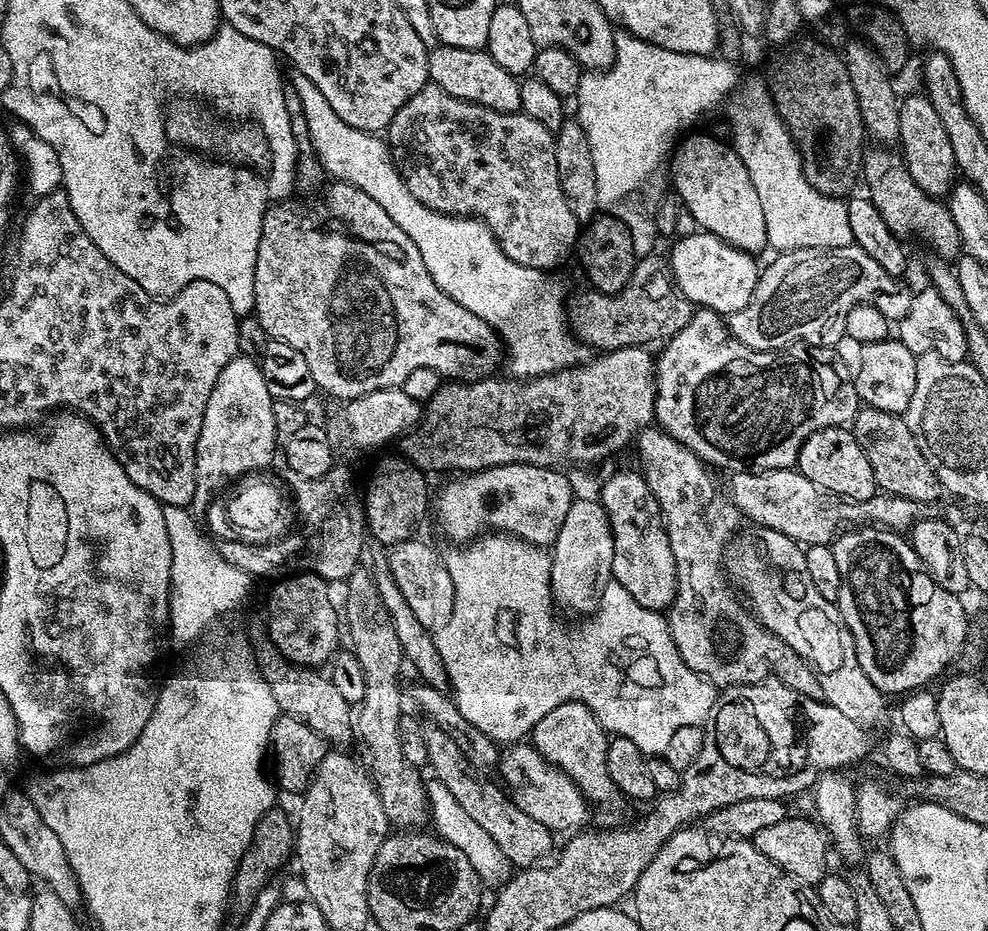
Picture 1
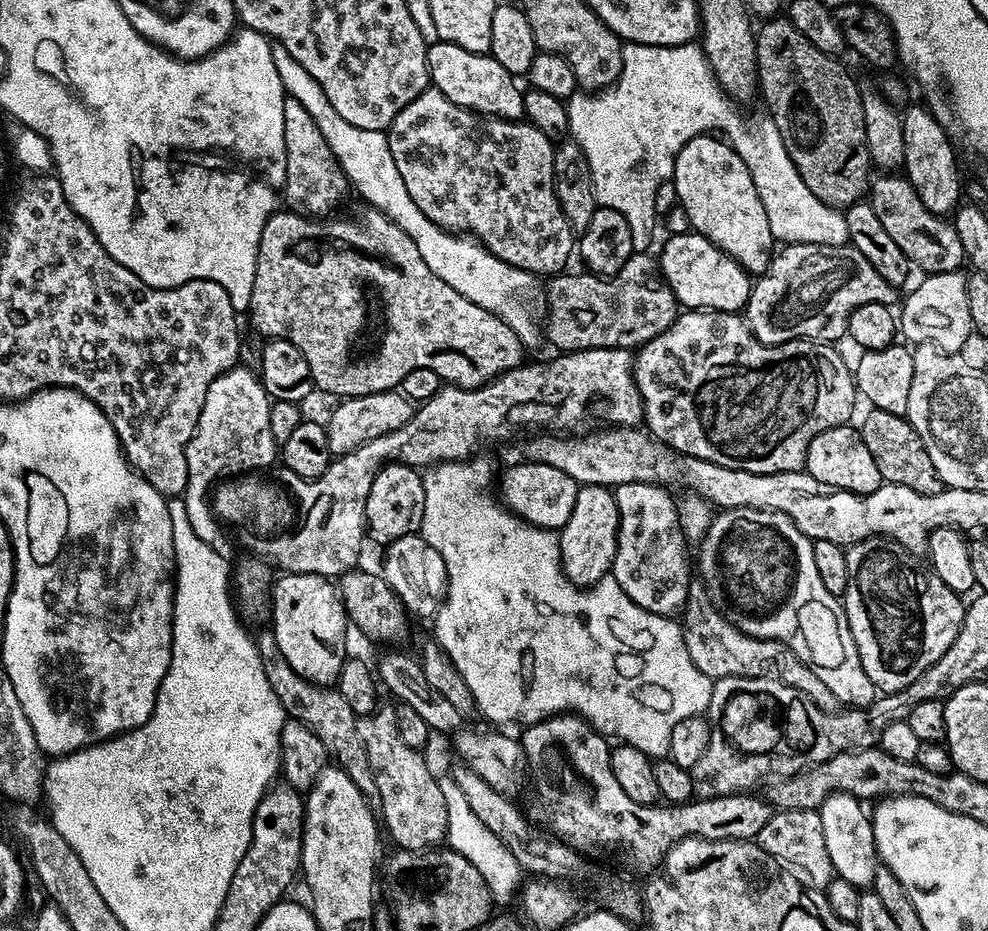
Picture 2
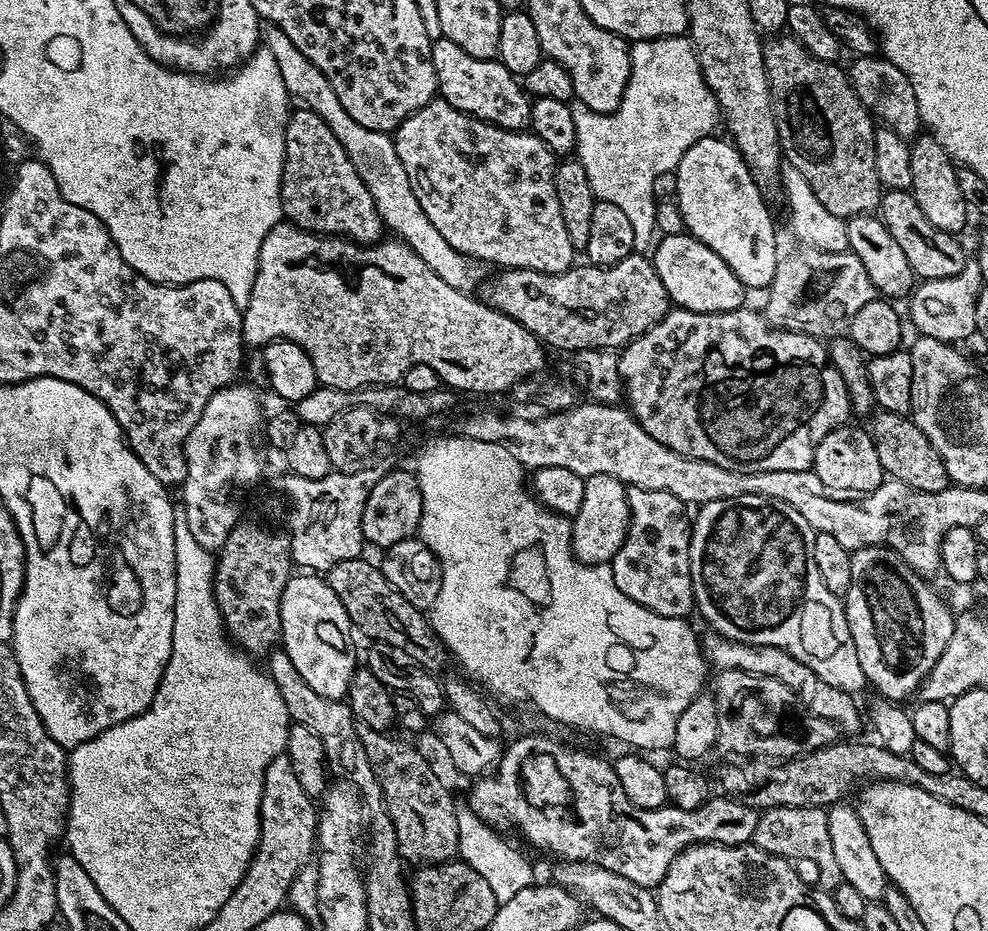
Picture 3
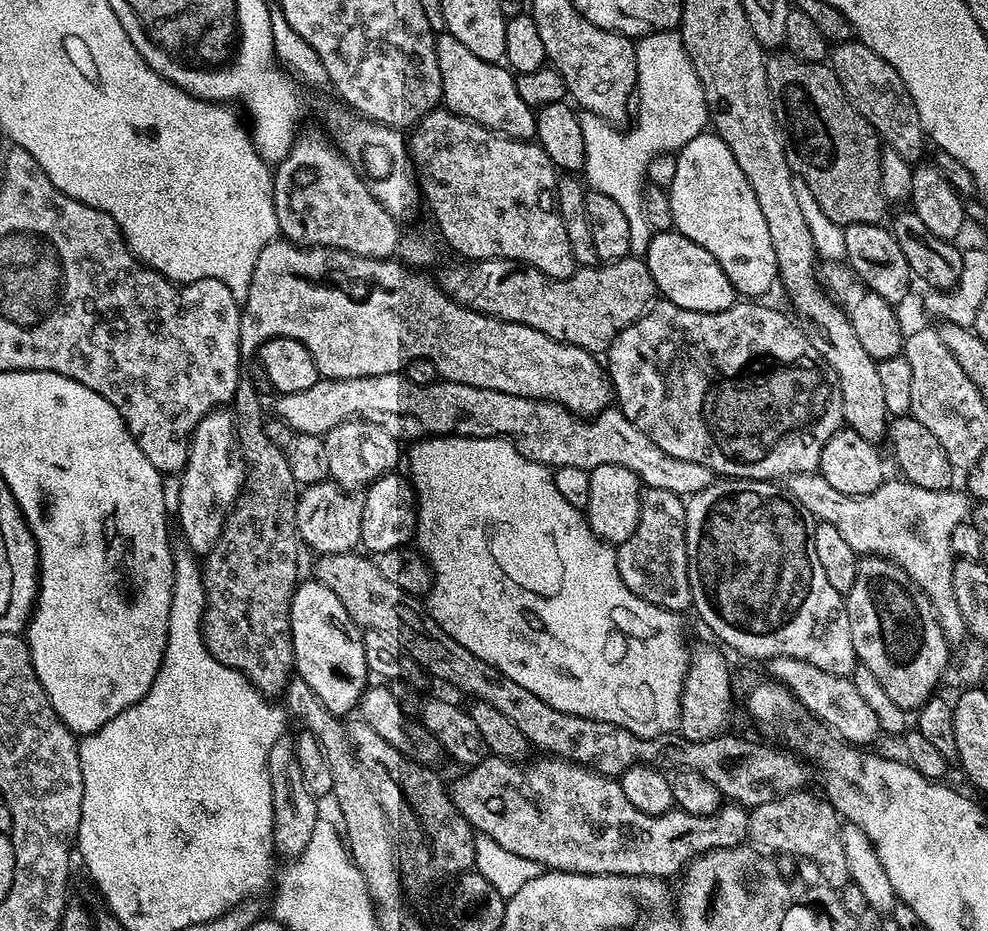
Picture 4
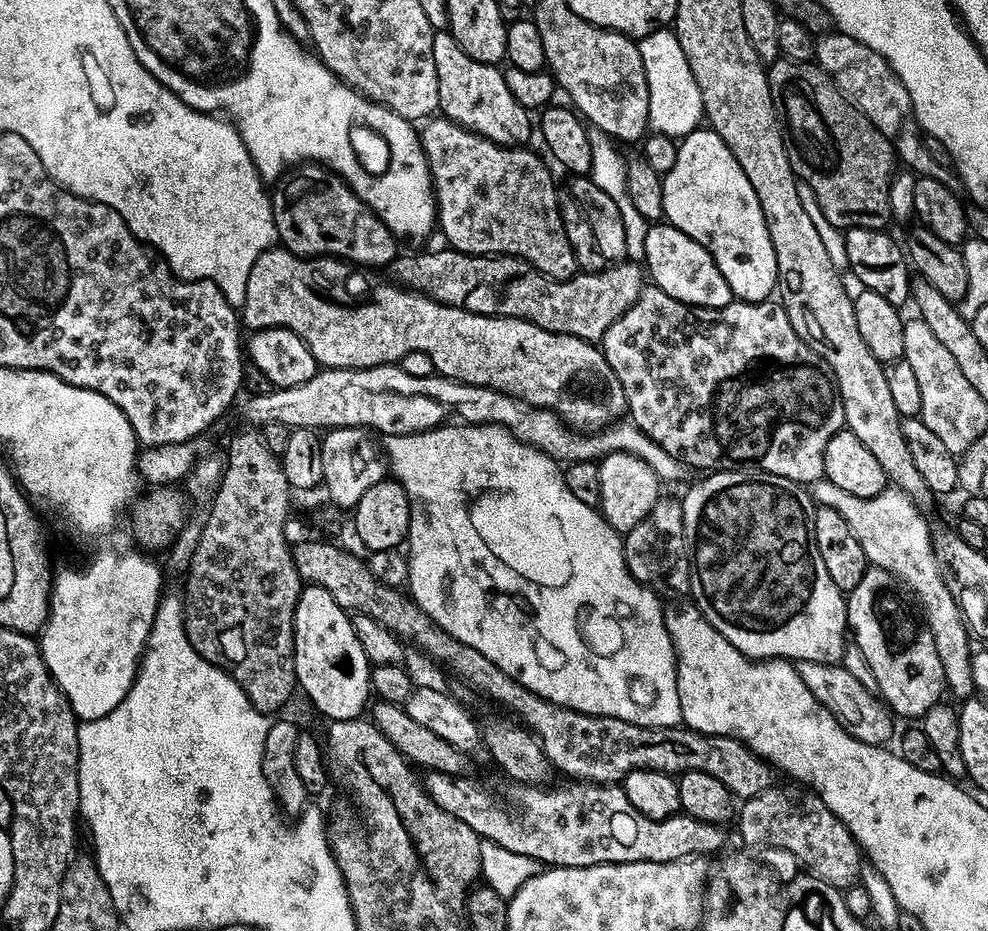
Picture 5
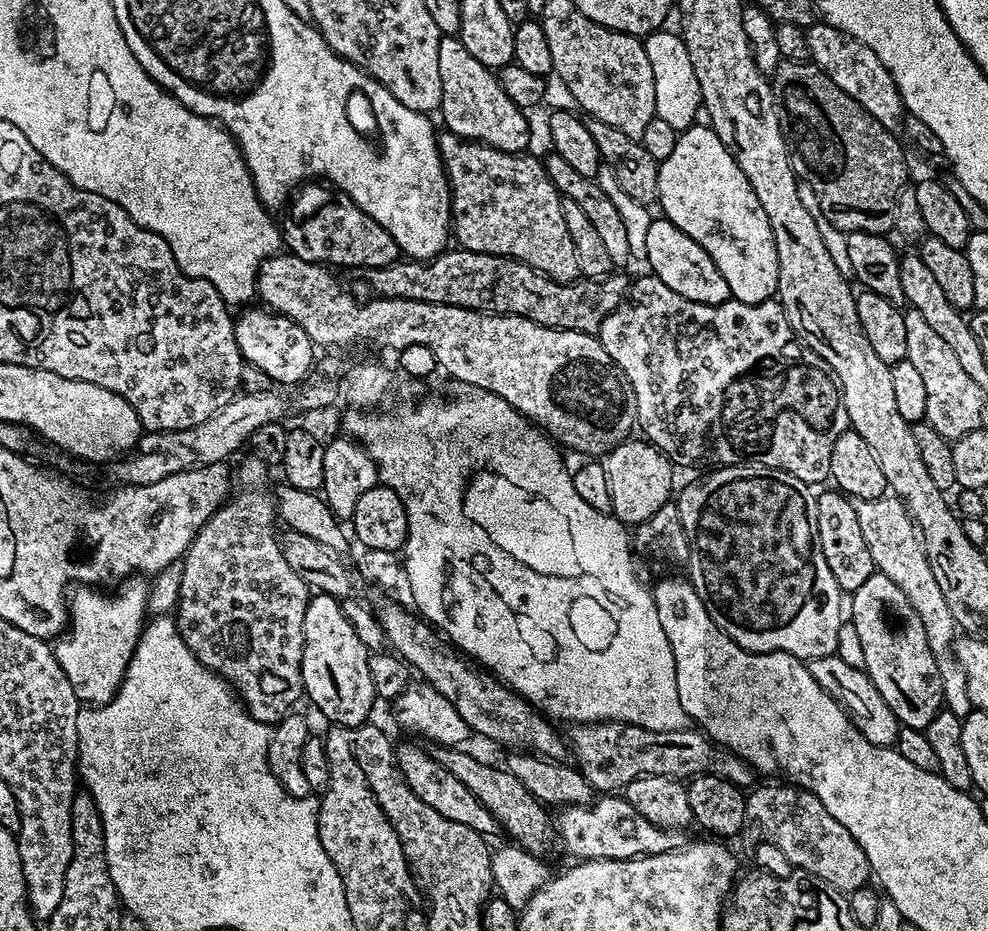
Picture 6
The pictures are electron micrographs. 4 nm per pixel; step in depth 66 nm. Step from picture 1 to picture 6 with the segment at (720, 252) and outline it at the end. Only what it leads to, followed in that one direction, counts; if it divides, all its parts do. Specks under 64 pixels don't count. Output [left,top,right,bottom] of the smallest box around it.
[646,218,730,304]

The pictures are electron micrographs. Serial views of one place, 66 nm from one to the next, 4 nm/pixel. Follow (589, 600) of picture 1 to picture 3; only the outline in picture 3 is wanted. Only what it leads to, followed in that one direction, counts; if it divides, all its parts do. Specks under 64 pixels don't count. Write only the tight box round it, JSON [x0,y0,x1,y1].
[572,474,628,566]

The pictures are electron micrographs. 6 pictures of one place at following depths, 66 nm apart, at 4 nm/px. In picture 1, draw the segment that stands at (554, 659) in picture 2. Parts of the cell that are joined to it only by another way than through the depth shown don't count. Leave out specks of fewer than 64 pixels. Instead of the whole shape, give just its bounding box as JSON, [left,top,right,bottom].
[435,532,718,756]

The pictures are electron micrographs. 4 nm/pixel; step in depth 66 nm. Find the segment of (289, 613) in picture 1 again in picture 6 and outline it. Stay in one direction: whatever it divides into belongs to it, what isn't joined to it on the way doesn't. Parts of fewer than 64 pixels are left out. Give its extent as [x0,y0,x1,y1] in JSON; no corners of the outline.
[302,594,378,727]

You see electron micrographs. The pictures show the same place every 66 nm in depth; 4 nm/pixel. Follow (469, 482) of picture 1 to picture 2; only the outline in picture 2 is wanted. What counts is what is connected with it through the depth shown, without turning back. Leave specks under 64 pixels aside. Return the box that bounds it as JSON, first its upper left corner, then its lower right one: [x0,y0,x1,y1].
[498,463,581,530]

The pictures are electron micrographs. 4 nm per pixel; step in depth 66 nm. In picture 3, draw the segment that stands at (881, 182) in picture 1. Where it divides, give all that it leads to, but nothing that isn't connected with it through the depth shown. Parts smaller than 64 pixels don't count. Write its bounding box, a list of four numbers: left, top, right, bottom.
[878,190,966,281]

